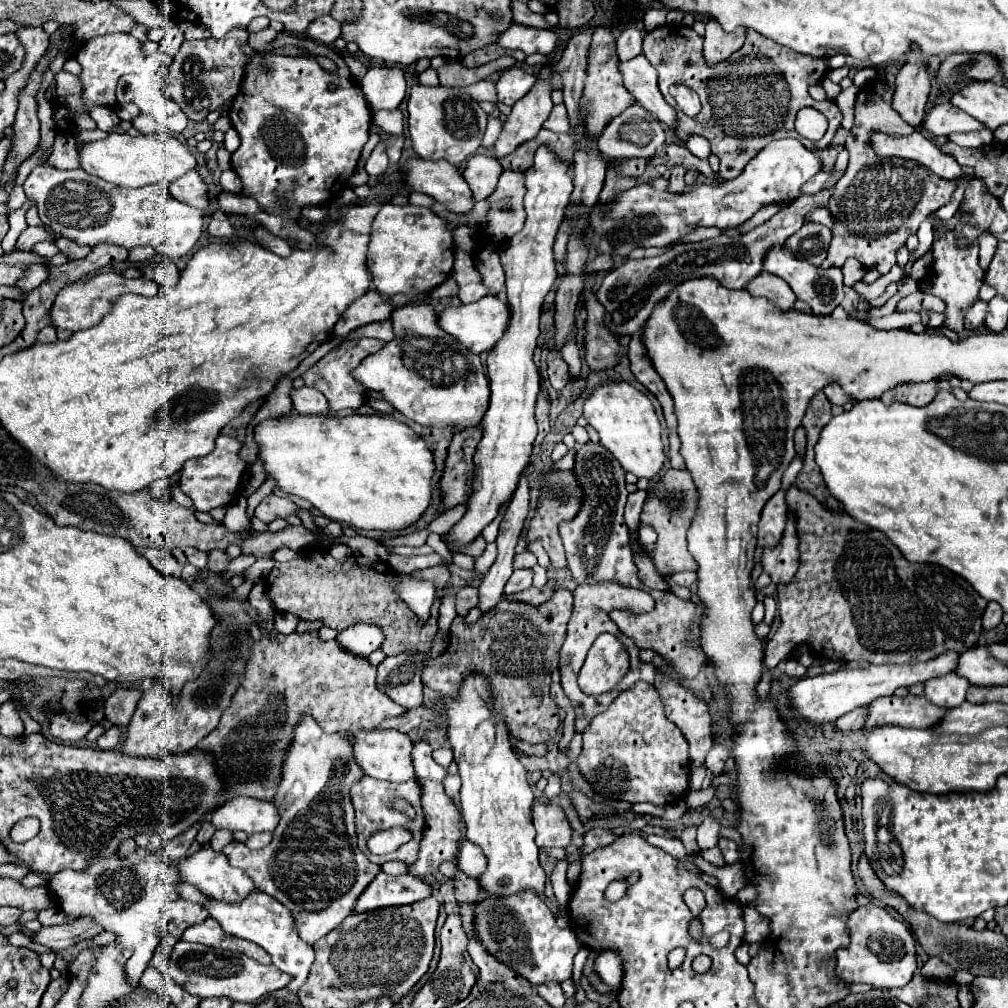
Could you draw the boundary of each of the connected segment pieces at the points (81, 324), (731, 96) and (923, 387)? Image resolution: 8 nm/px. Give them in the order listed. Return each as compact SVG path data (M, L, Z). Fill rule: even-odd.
M104 272L98 274L94 278L90 278L88 282L76 282L70 284L66 288L62 288L50 308L50 326L54 326L56 330L70 330L70 332L78 332L78 330L86 330L90 326L96 326L104 314L110 310L110 302L114 302L118 296L122 294L140 294L140 296L154 296L158 290L158 284L154 280L144 280L144 278L136 278L136 280L128 280L116 272Z
M664 24L644 36L644 56L658 70L658 84L666 102L674 104L668 92L672 84L690 86L702 100L702 110L694 118L684 116L680 108L676 110L678 122L674 132L678 140L686 142L690 134L704 136L710 142L712 152L720 158L720 176L726 180L736 178L736 174L742 174L742 166L746 166L746 162L750 162L768 142L776 138L788 138L788 136L798 138L808 150L816 152L816 150L828 148L836 130L840 128L842 112L838 110L836 102L816 102L808 94L808 88L826 76L828 60L804 56L804 54L792 52L790 48L782 48L782 52L784 52L784 62L778 62L778 64L772 58L754 56L754 58L744 58L736 64L728 60L728 66L726 64L708 66L704 62L703 37L698 36L688 26ZM752 68L758 68L758 70L752 70ZM766 68L770 74L754 74L754 76L748 74L748 72L760 72ZM736 72L740 74L736 76ZM806 106L820 110L822 114L826 114L830 122L826 136L818 142L804 140L794 130L796 112ZM738 146L744 146L746 150L738 152Z
M936 380L932 382L922 382L922 384L906 384L906 386L896 386L894 390L888 390L880 400L884 404L910 404L910 406L926 406L932 402L936 396Z

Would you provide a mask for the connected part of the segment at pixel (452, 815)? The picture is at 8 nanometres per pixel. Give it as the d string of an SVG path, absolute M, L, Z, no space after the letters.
M418 778L418 784L422 788L422 810L424 810L426 822L424 822L418 860L416 860L416 864L410 866L410 874L418 876L418 878L428 878L438 870L438 866L442 862L454 858L464 834L462 834L462 826L460 826L460 820L462 820L460 810L454 804L454 800L446 796L442 782L430 782L428 778Z

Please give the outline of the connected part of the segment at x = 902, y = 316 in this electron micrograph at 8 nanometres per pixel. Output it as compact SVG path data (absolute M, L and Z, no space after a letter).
M894 312L888 316L870 318L868 322L871 326L879 330L910 328L913 324L920 322L920 313Z

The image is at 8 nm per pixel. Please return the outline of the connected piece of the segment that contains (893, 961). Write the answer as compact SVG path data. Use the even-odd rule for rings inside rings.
M880 906L858 908L848 916L850 946L836 952L836 974L846 982L864 982L876 988L906 986L916 970L916 942L910 930Z

